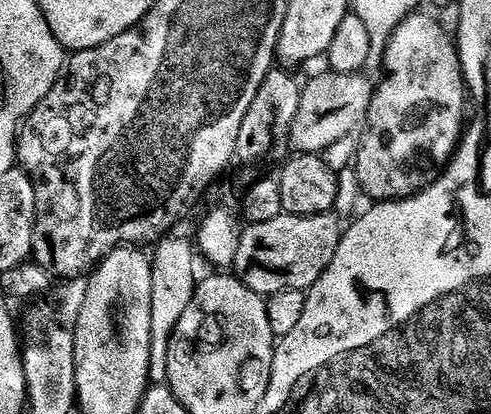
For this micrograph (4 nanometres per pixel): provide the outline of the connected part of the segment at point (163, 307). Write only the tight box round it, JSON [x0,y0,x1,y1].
[150,235,199,385]

